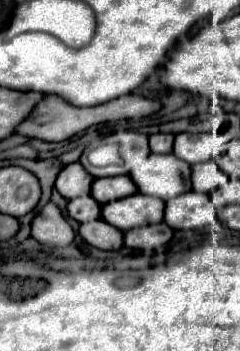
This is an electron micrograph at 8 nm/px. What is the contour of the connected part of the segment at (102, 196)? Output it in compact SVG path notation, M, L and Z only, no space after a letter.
M113 176L113 178L97 178L91 188L91 196L103 206L107 202L127 198L137 192L135 182L129 176Z

